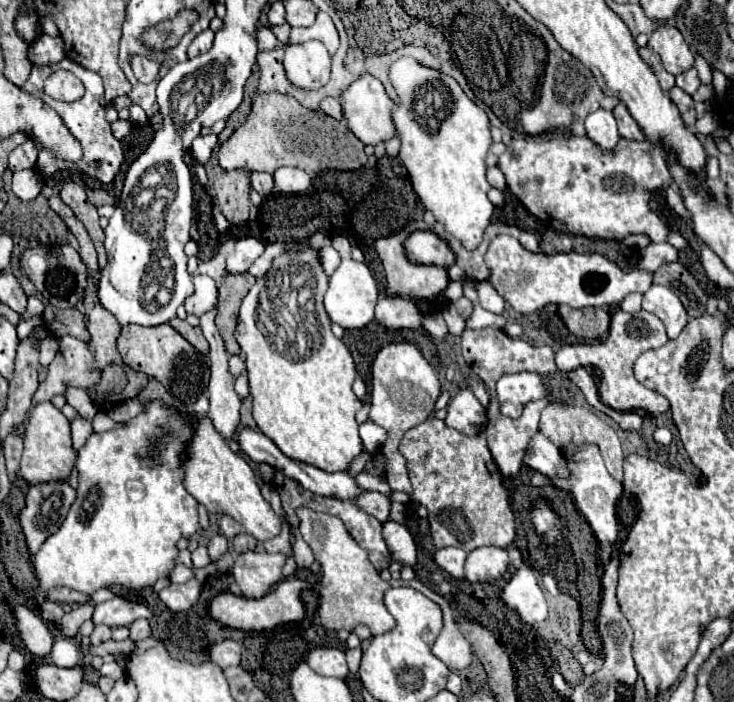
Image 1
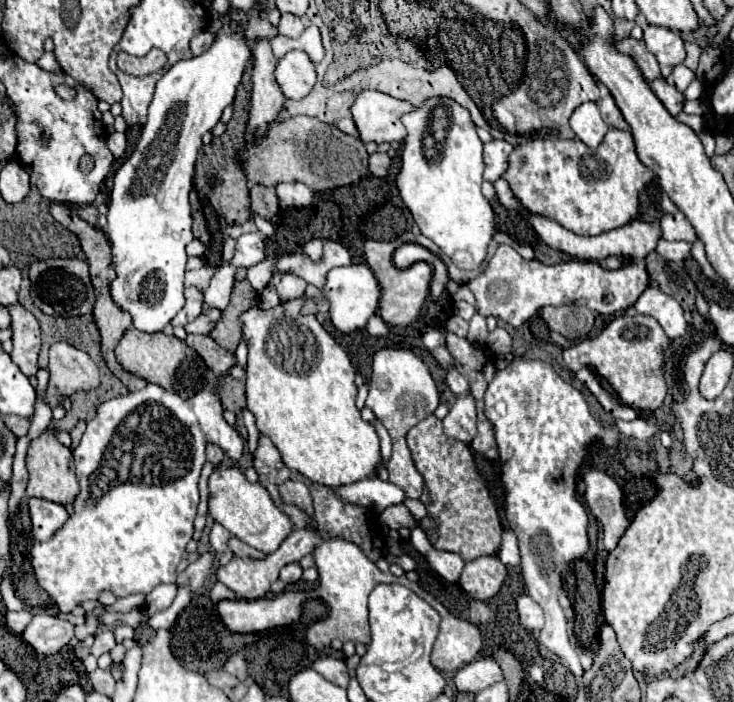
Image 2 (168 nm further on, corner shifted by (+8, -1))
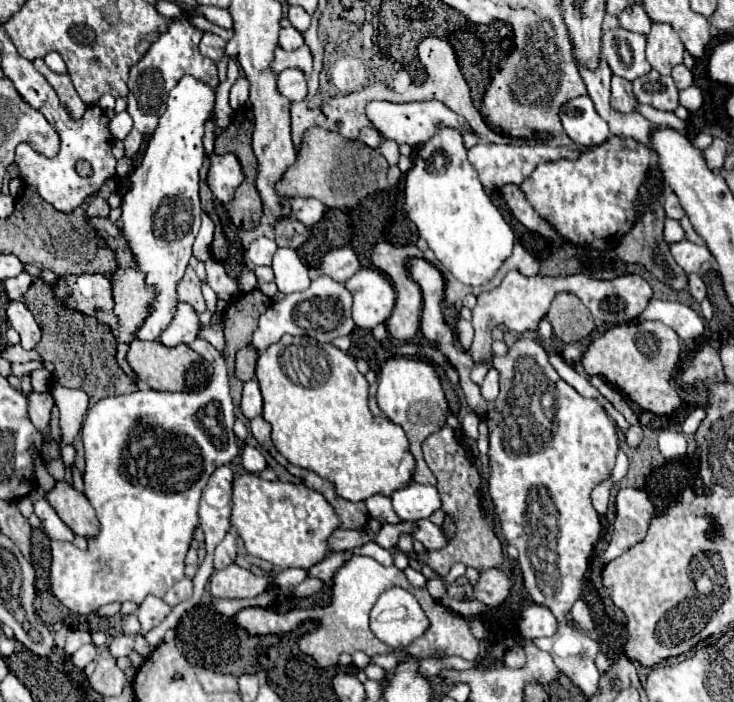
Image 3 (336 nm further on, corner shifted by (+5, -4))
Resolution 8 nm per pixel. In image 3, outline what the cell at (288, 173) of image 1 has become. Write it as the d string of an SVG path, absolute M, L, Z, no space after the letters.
M291 197L289 205L291 205L291 213L307 227L315 225L325 211L325 205L311 197Z

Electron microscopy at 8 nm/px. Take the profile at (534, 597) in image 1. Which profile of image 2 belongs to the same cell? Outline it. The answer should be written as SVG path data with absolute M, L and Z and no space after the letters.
M522 594L518 598L518 614L520 614L520 624L526 630L530 630L530 632L542 630L542 626L544 626L542 608L528 594Z

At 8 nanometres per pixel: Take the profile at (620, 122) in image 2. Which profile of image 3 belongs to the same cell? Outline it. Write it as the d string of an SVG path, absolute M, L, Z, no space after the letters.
M613 75L613 79L611 79L611 107L619 113L635 113L637 105L639 103L633 95L631 83Z

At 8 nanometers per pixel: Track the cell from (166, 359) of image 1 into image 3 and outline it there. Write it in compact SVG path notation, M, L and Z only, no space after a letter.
M133 339L127 351L127 361L131 369L137 373L139 381L149 385L151 389L161 389L161 391L201 391L209 385L213 375L213 367L187 345L167 347L161 341Z

